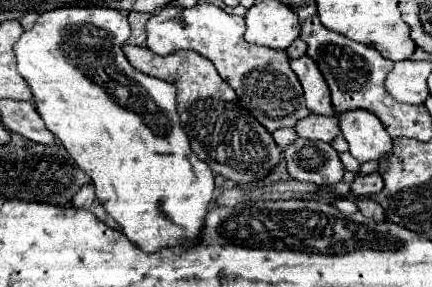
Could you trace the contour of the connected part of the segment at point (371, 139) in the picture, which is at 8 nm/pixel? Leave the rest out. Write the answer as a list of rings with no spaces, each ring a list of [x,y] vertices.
[[[346,110],[338,114],[340,132],[350,144],[350,154],[360,160],[378,160],[392,150],[392,138],[382,122],[368,110]]]

